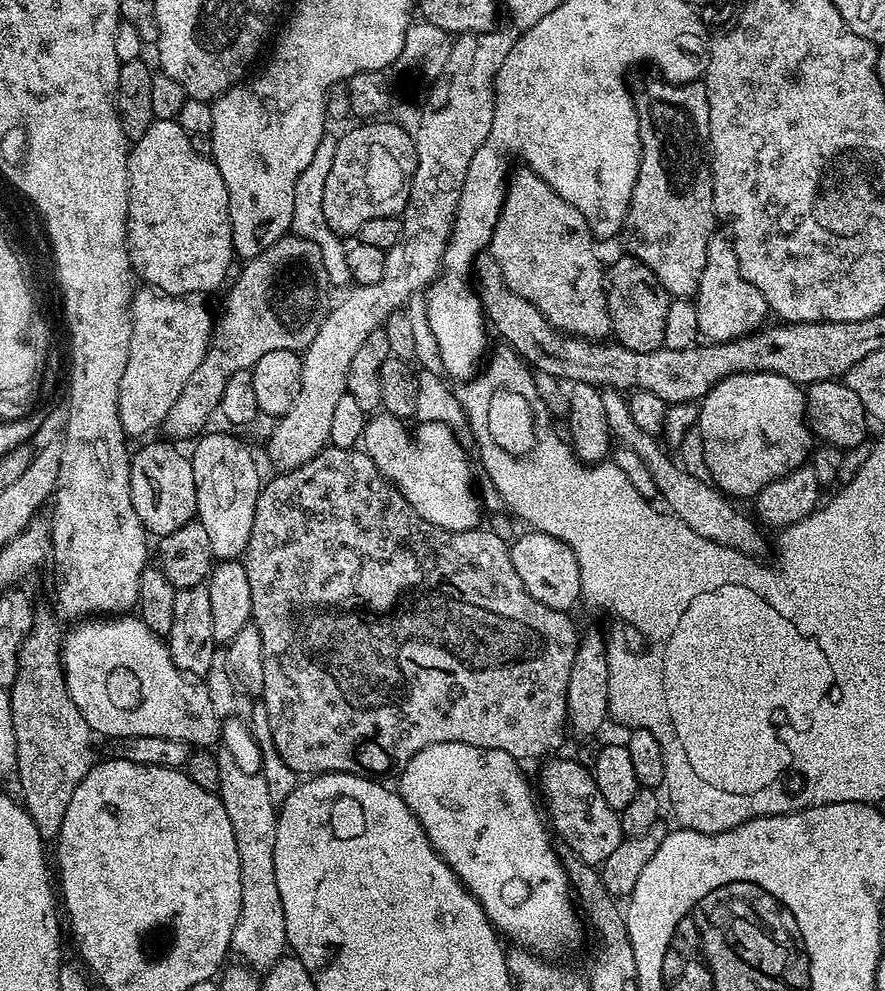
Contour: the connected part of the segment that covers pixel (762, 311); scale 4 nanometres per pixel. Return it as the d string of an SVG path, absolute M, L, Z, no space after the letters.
M724 234L713 235L709 239L706 270L702 270L702 282L694 303L698 310L698 330L701 337L717 344L725 344L729 340L737 340L739 336L755 333L765 323L764 315L769 315L770 312L760 291L742 274L731 239Z

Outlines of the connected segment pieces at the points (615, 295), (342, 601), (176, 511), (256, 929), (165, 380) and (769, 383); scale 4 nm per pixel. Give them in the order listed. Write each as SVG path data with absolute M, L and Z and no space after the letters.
M624 254L621 260L616 260L606 268L606 291L608 294L608 313L612 323L612 336L615 343L630 350L649 352L664 347L664 335L666 334L666 310L668 309L668 291L658 282L654 270L646 266L644 261L636 259L631 254Z
M326 446L326 447L324 447L324 448L323 448L323 450L321 450L321 451L320 451L320 453L319 453L319 454L317 454L317 455L316 455L316 456L315 456L315 457L314 457L314 458L310 458L310 462L306 462L306 463L305 463L305 464L303 464L303 465L302 465L302 466L298 466L298 467L297 467L297 468L291 468L291 470L289 470L289 471L288 471L288 472L280 472L280 473L279 473L279 474L276 474L276 477L274 477L274 478L273 478L273 480L272 480L272 481L270 481L270 482L269 482L269 484L268 484L268 481L267 481L267 483L265 483L265 484L264 484L264 485L263 485L263 487L261 487L261 489L260 489L260 497L259 497L259 498L258 498L258 502L257 502L257 503L256 503L256 513L255 513L255 514L254 514L254 526L253 526L253 527L252 527L252 529L251 529L251 530L250 530L250 542L249 542L249 543L248 543L248 545L247 545L247 546L246 546L246 550L245 550L245 551L244 551L244 555L243 555L243 557L242 557L242 563L243 563L243 566L244 566L244 569L245 569L245 570L246 570L246 579L247 579L247 581L249 581L249 582L250 582L250 598L251 598L251 599L252 599L252 620L253 620L253 621L254 621L254 623L255 623L255 626L256 626L256 628L257 628L257 630L258 630L258 631L259 631L259 632L260 632L260 633L261 633L261 634L262 634L262 654L263 654L263 655L264 655L264 690L263 690L263 693L262 693L262 699L264 699L264 712L265 712L265 714L266 714L266 715L268 715L268 728L269 728L269 730L270 730L270 731L272 731L272 744L273 744L273 746L274 746L274 747L276 747L276 752L277 752L277 754L278 754L278 755L280 755L280 760L281 760L281 762L282 762L282 763L284 763L284 764L285 764L285 766L286 766L286 767L288 767L288 768L289 768L289 770L290 770L290 771L292 771L292 772L308 772L308 773L304 773L304 774L319 774L319 773L321 773L321 772L356 772L356 771L357 771L357 769L359 769L359 767L358 767L358 766L359 766L359 764L360 764L360 763L362 763L362 762L363 762L363 760L364 760L364 764L365 764L365 766L366 766L366 767L368 767L368 768L369 768L369 770L368 770L368 769L367 769L367 771L368 771L368 772L369 772L369 773L372 773L372 774L376 774L376 771L378 771L378 770L379 770L379 768L380 768L380 767L382 767L382 766L383 766L383 764L384 764L384 763L386 763L386 762L387 762L387 760L389 760L389 762L390 762L390 763L392 763L392 764L393 764L393 766L394 766L394 768L393 768L393 769L396 769L396 770L399 770L399 769L401 769L401 768L403 768L403 766L404 766L404 764L405 764L405 762L407 762L407 761L408 761L408 760L409 760L409 759L410 759L410 758L414 758L414 754L415 754L415 753L416 753L416 748L415 748L415 747L413 747L413 745L411 745L411 746L410 746L410 745L408 745L408 744L396 744L396 745L394 745L394 746L393 746L393 748L388 748L388 749L384 749L384 748L383 748L383 746L382 746L382 745L380 745L380 744L376 744L376 745L374 745L374 746L373 746L373 748L364 748L364 749L360 749L360 724L361 724L361 726L362 726L362 727L364 727L364 728L376 728L376 727L378 727L378 726L379 726L379 724L380 724L380 719L382 719L382 718L383 718L383 716L384 716L384 708L383 708L383 706L382 706L382 705L380 705L380 704L376 704L376 705L374 705L374 706L373 706L373 708L364 708L364 707L366 707L366 706L367 706L367 704L372 704L372 703L374 703L374 702L375 702L375 700L376 700L376 696L377 696L377 698L378 698L378 699L380 699L380 700L381 700L381 702L382 702L382 703L384 703L384 704L396 704L396 717L394 717L394 718L393 718L393 720L392 720L392 724L393 724L393 726L394 726L394 727L396 727L396 728L400 728L400 727L402 727L402 726L403 726L403 724L404 724L404 719L408 719L408 720L409 720L409 722L410 722L410 723L412 723L412 724L421 724L421 728L420 728L420 729L418 729L418 730L417 730L417 732L416 732L416 736L417 736L417 738L418 738L418 739L420 739L420 742L431 742L431 743L433 743L433 744L441 744L441 743L442 743L442 742L462 742L462 743L463 743L463 744L469 744L469 745L470 745L470 746L478 746L478 747L479 747L479 748L489 748L489 749L490 749L490 750L502 750L502 751L503 751L503 752L505 752L505 753L506 753L506 754L510 754L510 755L511 755L511 756L512 756L512 757L514 757L514 758L515 758L515 759L516 759L516 760L518 760L518 761L521 761L521 762L527 762L527 760L532 760L532 759L534 759L534 758L535 758L535 756L544 756L544 755L545 755L545 756L544 756L544 757L547 757L547 756L548 756L548 755L549 755L549 754L552 754L552 753L548 753L548 754L547 754L547 752L552 752L552 751L554 751L554 750L555 750L555 748L560 748L560 747L562 747L562 746L563 746L563 744L564 744L564 728L565 728L565 732L566 732L566 725L567 725L567 724L568 724L568 683L569 683L569 682L570 682L570 666L574 666L574 658L575 658L575 657L576 657L576 646L577 646L577 643L578 643L578 631L577 631L577 632L576 632L576 624L575 624L575 622L574 622L574 621L572 621L572 620L571 620L571 618L570 618L570 617L568 617L568 616L571 616L571 615L569 615L569 613L568 613L568 612L567 612L567 611L563 611L563 612L559 612L559 611L558 611L558 610L554 610L554 609L553 609L553 608L547 608L547 607L546 607L546 605L544 605L544 604L543 604L543 603L542 603L542 602L538 602L538 601L537 601L537 600L535 600L535 598L533 598L533 596L531 596L531 594L529 594L529 592L528 592L528 591L527 591L527 590L526 590L526 586L524 586L524 585L523 585L523 584L522 584L522 578L520 578L520 577L519 577L519 576L518 576L518 570L514 570L514 562L513 562L513 561L512 561L512 553L511 553L511 551L510 551L510 548L509 548L509 545L508 545L508 544L507 544L507 543L506 543L506 540L505 540L505 539L504 539L504 538L502 538L502 537L499 537L499 536L498 536L498 534L496 534L496 533L495 533L495 532L493 532L493 531L492 531L492 530L486 530L486 532L484 532L484 531L485 531L485 529L484 529L484 528L483 528L483 527L479 527L479 528L471 528L471 529L470 529L470 530L462 530L462 531L461 531L461 532L451 532L451 531L450 531L450 530L446 530L446 529L445 529L445 528L435 528L435 527L434 527L434 525L432 525L432 524L431 524L431 523L430 523L430 522L426 522L426 518L422 518L422 517L421 517L421 516L420 516L420 515L418 515L418 514L417 514L417 513L416 513L416 511L415 511L415 510L413 510L413 509L412 509L412 507L411 507L411 506L410 506L410 504L409 504L409 503L408 503L408 502L406 502L406 498L405 498L405 497L404 497L404 496L403 496L403 495L402 495L402 493L400 493L400 492L399 492L399 491L398 491L398 490L397 490L397 489L396 489L396 487L394 487L394 485L392 485L392 482L391 482L391 481L390 481L390 480L385 480L385 479L384 479L384 477L383 477L383 476L381 476L381 475L380 475L380 471L379 471L379 470L378 470L378 466L374 466L374 464L373 464L373 462L372 462L372 459L370 459L370 457L368 457L368 455L366 455L366 453L365 453L365 452L364 452L364 451L362 451L362 450L357 450L357 449L356 449L356 448L333 448L333 447L331 447L331 446Z
M164 443L168 444L148 444L137 452L135 449L130 456L130 498L145 532L156 538L174 534L174 530L186 526L196 515L196 487L191 459L185 453L183 456L175 443Z
M218 691L214 699L215 713L221 716L220 744L216 753L219 758L221 802L226 806L226 814L230 814L230 826L234 826L234 842L238 842L238 862L242 870L242 910L238 914L238 922L232 935L231 955L239 963L253 970L273 968L288 948L286 938L286 914L282 910L282 894L278 894L278 878L274 878L274 838L276 837L277 805L272 805L272 792L268 789L267 780L258 773L262 756L258 744L248 726L247 720L237 713L246 706L245 701L233 691Z
M144 290L131 297L130 311L132 314L132 333L126 358L126 370L122 374L122 382L118 390L118 414L124 427L125 437L144 436L151 428L159 429L170 406L182 394L182 386L198 370L198 362L204 360L212 339L214 316L208 313L204 304L199 304L199 299L185 298L183 296L169 296L156 290Z
M769 372L734 374L714 385L698 408L699 432L700 444L704 447L704 464L709 472L707 475L715 487L732 498L755 497L770 482L796 471L807 461L804 459L813 440L806 423L806 396L801 385Z

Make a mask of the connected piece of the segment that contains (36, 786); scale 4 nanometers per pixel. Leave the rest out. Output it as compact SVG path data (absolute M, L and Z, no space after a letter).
M37 611L33 615L30 630L20 643L16 677L10 689L16 735L14 776L20 779L23 807L45 842L55 841L60 833L66 806L70 806L78 782L82 782L94 763L94 733L86 718L82 718L82 710L78 710L74 698L70 698L64 677L62 627L56 621L57 613L53 612Z

